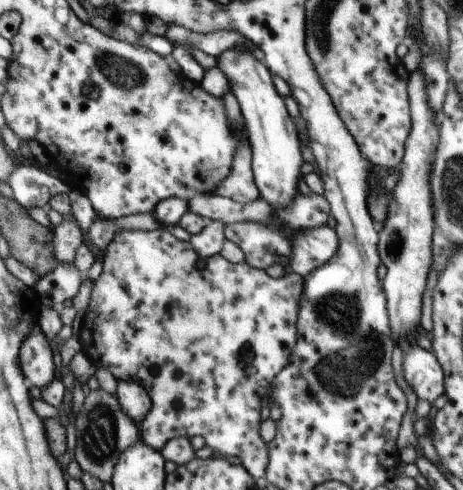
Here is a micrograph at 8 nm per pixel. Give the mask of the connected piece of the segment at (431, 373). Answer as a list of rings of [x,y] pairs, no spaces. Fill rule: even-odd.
[[[417,344],[404,348],[402,370],[406,382],[413,388],[419,400],[434,403],[444,394],[445,374],[433,352],[422,349]]]

